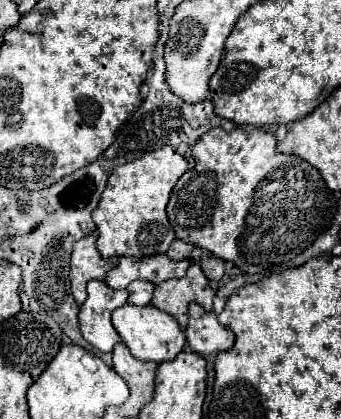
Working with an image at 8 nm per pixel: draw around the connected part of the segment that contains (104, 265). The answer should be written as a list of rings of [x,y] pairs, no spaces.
[[[91,233],[73,245],[69,279],[71,279],[71,291],[79,305],[87,299],[87,293],[85,293],[87,283],[93,279],[103,281],[107,271],[111,271],[115,267],[115,263],[111,259],[103,259],[99,255],[95,241],[97,241],[97,233]]]

